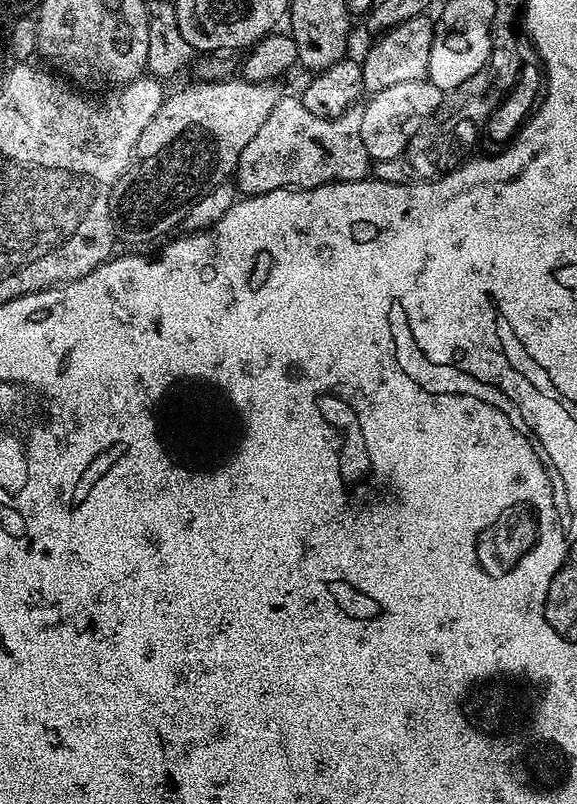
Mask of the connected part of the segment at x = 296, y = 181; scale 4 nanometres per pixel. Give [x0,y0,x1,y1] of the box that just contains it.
[234,95,374,196]

